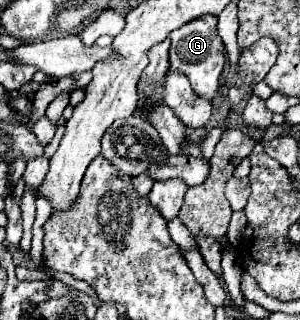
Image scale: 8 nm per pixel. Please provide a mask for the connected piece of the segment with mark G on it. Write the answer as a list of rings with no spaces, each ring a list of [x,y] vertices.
[[[202,16],[170,34],[170,70],[184,74],[196,96],[214,100],[218,96],[218,82],[224,70],[224,44],[216,32],[216,16]]]

